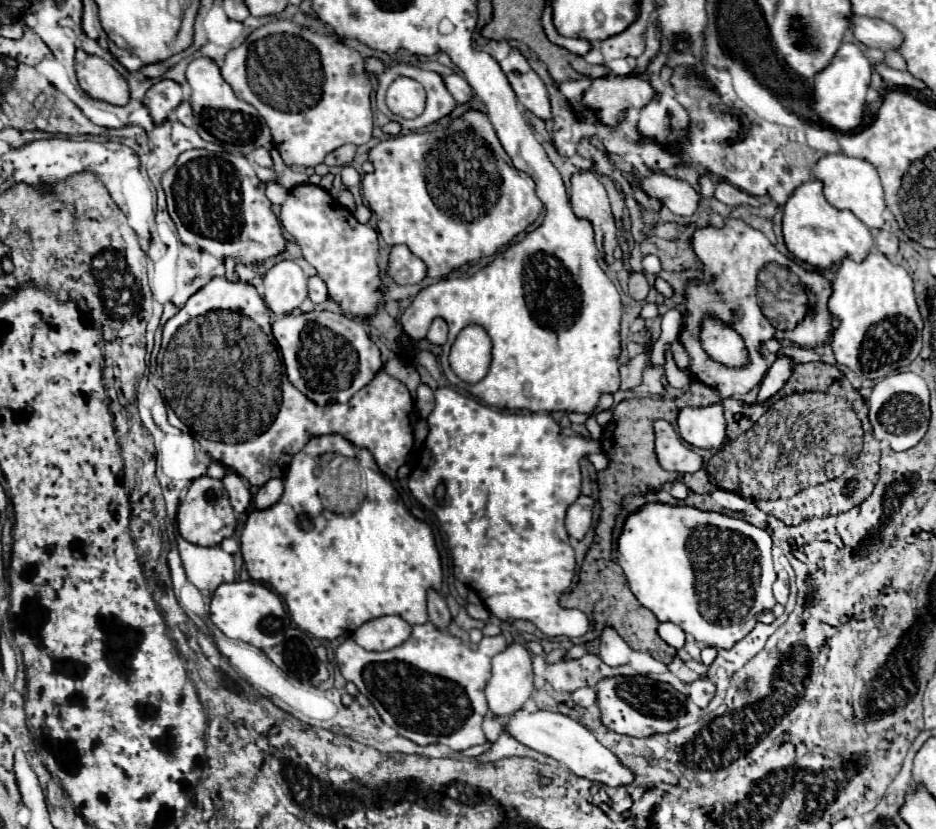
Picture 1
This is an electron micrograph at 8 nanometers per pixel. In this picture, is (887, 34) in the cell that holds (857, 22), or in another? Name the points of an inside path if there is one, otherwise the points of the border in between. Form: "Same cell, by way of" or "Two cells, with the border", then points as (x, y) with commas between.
Same cell, by way of (872, 30)

